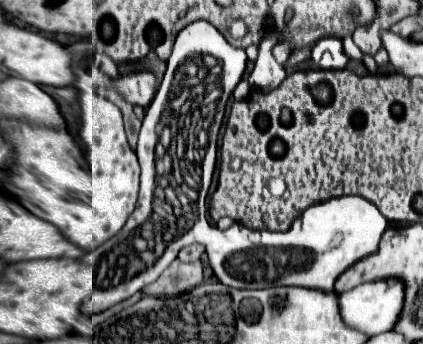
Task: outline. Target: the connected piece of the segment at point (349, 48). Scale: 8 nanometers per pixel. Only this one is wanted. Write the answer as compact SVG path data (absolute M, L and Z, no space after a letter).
M347 36L342 40L342 42L344 47L344 52L350 59L362 61L363 53L354 43L352 37Z

